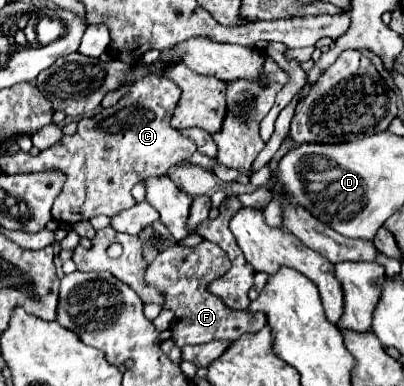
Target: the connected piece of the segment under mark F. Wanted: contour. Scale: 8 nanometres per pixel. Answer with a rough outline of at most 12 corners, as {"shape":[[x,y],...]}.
{"shape":[[211,243],[171,245],[145,271],[177,347],[267,325],[207,291],[231,267]]}

